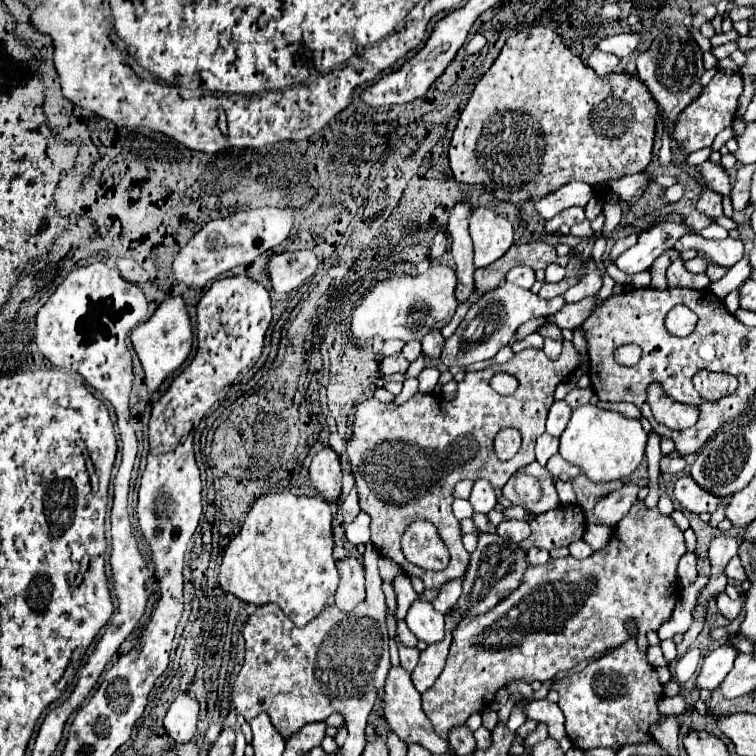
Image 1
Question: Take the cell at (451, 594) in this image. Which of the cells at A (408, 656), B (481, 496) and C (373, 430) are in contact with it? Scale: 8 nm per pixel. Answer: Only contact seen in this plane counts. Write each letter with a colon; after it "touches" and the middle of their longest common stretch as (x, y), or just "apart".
A: apart
B: apart
C: touches (452, 578)

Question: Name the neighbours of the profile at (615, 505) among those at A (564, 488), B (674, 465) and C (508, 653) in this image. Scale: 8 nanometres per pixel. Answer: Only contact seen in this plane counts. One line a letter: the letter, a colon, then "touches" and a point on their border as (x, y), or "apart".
A: apart
B: apart
C: touches (625, 514)

